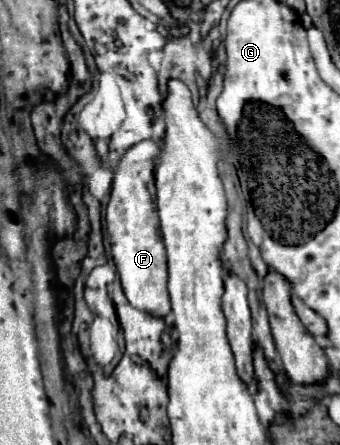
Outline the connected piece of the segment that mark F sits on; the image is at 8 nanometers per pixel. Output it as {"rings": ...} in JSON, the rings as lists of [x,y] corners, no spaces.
{"rings":[[[142,140],[132,146],[114,170],[114,184],[106,208],[106,226],[112,244],[112,256],[122,280],[128,302],[150,316],[164,318],[170,312],[170,298],[166,290],[166,250],[160,236],[156,216],[156,160],[160,148],[154,140]]]}

